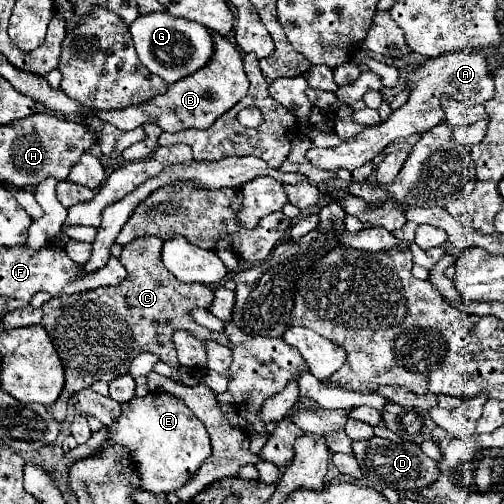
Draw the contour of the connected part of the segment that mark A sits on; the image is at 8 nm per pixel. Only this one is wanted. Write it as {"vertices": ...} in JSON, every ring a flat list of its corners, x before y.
{"vertices":[[455,51,449,55,439,55,435,59,427,59,425,65,415,69,407,79,407,85,411,87,411,95,409,95,407,103,403,107,399,107,397,111,393,111,387,121,373,125,373,127,365,127,361,133,357,133,355,137,351,137,347,141,341,141,341,145,337,145,337,147,331,147,331,149,311,147,307,151,307,159,313,165,317,165,319,169,329,169,329,171,335,171,339,167,351,169,351,171,357,167,363,167,365,163,369,163,377,155,381,155,383,149,393,139,409,137,409,135,417,135,417,133,421,135,421,133,429,131,431,127,439,125,445,119,445,113,439,105,441,95,447,95,447,97,459,99,459,101,477,99,477,105,491,99,493,97,493,81,489,75,491,75,491,69,487,67,487,59,483,53,477,53,477,51]]}

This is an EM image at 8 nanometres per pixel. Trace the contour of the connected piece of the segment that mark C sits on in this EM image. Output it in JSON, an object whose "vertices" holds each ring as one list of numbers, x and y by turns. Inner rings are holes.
{"vertices":[[145,235,127,243,119,261,129,271,129,277,115,287,97,287,85,293,53,297,43,303,41,325,49,333,61,361,65,367,67,381,89,387,93,381,113,381,125,375,129,363,141,351,151,351,169,367,179,367,177,353,171,335,177,329,187,329,197,339,217,339,229,345,225,333,211,333,209,329,197,325,191,317,193,307,209,307,213,303,213,291,201,283,181,283,177,281,161,263,163,239]]}

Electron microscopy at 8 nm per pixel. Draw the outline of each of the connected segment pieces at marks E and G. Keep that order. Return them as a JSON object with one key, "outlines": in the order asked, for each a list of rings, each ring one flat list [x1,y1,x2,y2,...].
{"outlines":[[[153,391,153,395,133,397,131,403,121,405,121,417,109,425,109,445,121,443,131,451,131,459,137,463,141,473,141,489,169,493,181,489,209,459,211,439,205,425,181,403,181,399]],[[157,11,149,15,139,15,133,25,131,25,131,37,137,49,137,55,141,63,167,83,175,83,197,69,201,69,211,53,213,53,213,41,211,41,211,31,195,21,183,19,183,17,173,17,167,11]]]}

